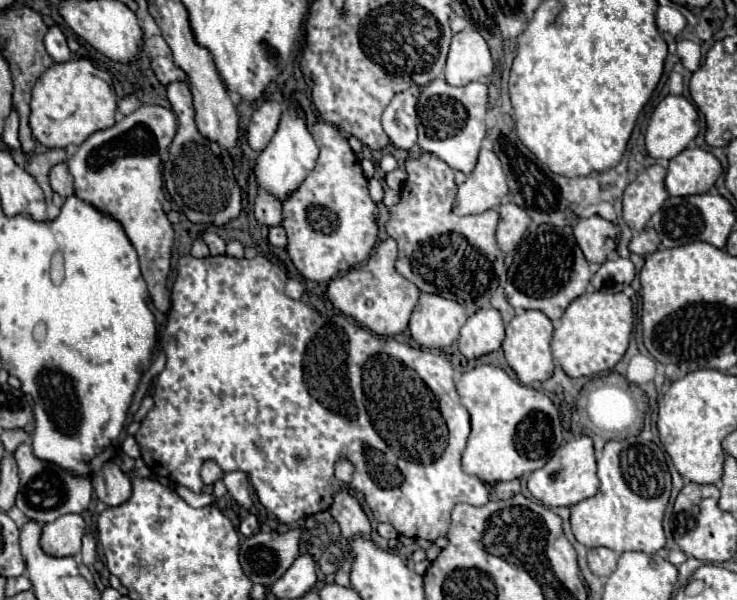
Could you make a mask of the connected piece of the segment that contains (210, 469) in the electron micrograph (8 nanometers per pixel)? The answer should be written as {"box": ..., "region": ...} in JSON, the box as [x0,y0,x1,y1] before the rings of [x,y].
{"box":[201,461,223,485],"region":[[[205,461],[201,467],[201,479],[205,485],[213,485],[215,481],[219,481],[223,477],[223,471],[219,469],[219,465],[215,461]]]}

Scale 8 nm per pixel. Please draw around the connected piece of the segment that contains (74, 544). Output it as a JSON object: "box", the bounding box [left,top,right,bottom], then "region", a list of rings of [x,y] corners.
{"box":[41,515,85,557],"region":[[[63,515],[41,527],[41,549],[51,557],[69,557],[81,551],[85,521],[81,515]]]}

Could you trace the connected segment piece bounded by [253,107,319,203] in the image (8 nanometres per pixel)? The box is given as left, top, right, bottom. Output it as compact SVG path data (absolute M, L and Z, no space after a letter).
M293 107L293 109L285 111L275 137L259 153L255 167L253 167L255 183L283 203L295 189L299 189L299 185L305 181L307 173L311 173L311 169L315 167L317 155L319 155L319 149L305 125L305 115L297 107Z

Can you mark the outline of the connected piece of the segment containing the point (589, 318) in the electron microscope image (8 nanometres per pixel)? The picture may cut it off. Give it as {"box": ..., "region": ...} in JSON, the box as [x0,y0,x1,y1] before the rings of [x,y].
{"box":[551,293,633,377],"region":[[[585,293],[577,297],[559,319],[551,349],[569,377],[597,375],[613,369],[627,351],[633,329],[633,305],[625,293]]]}

